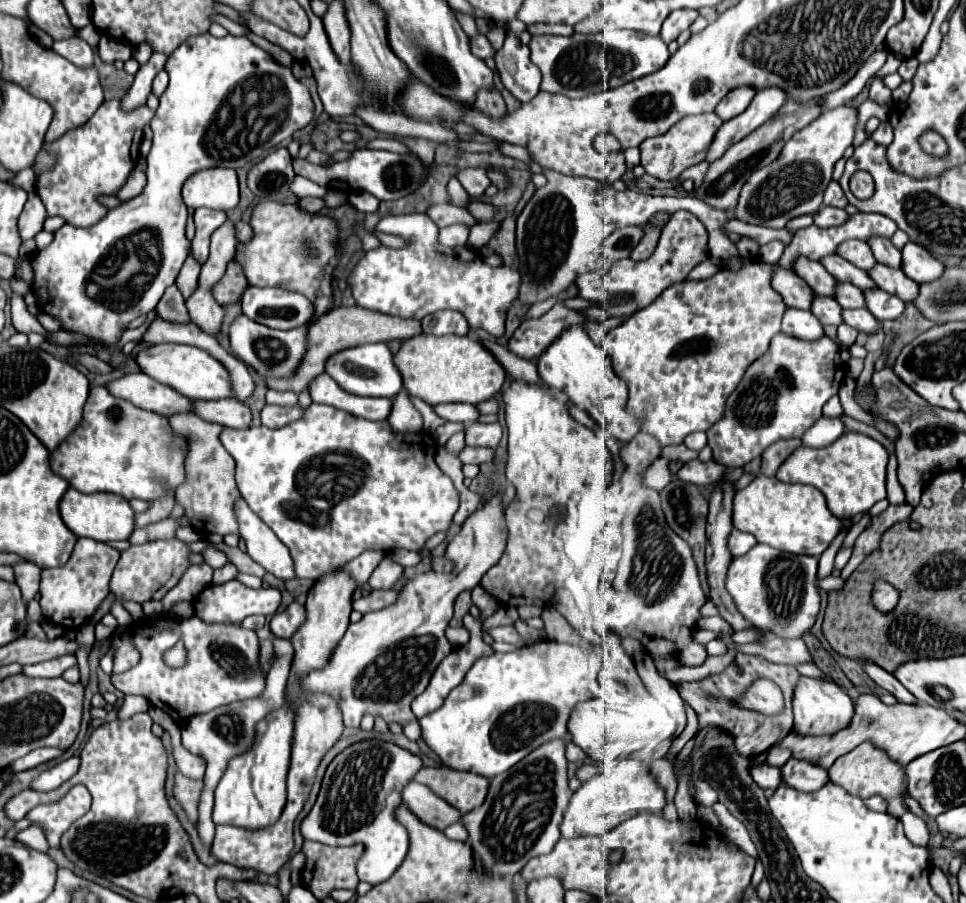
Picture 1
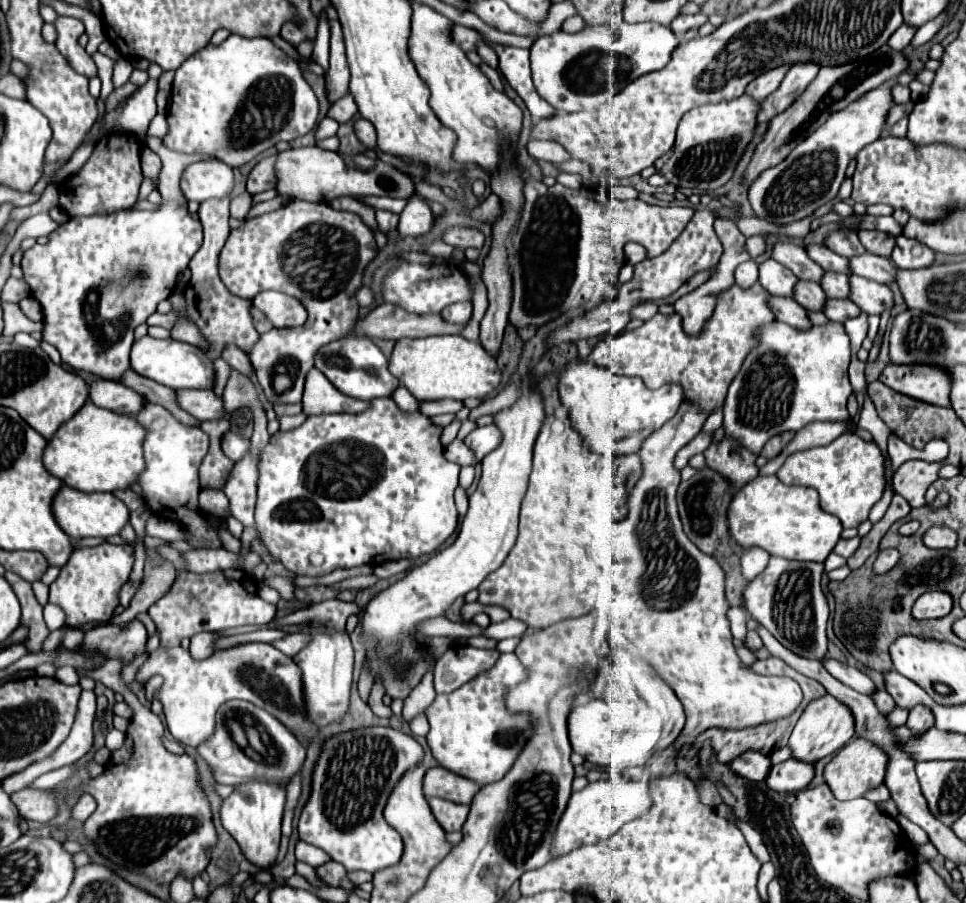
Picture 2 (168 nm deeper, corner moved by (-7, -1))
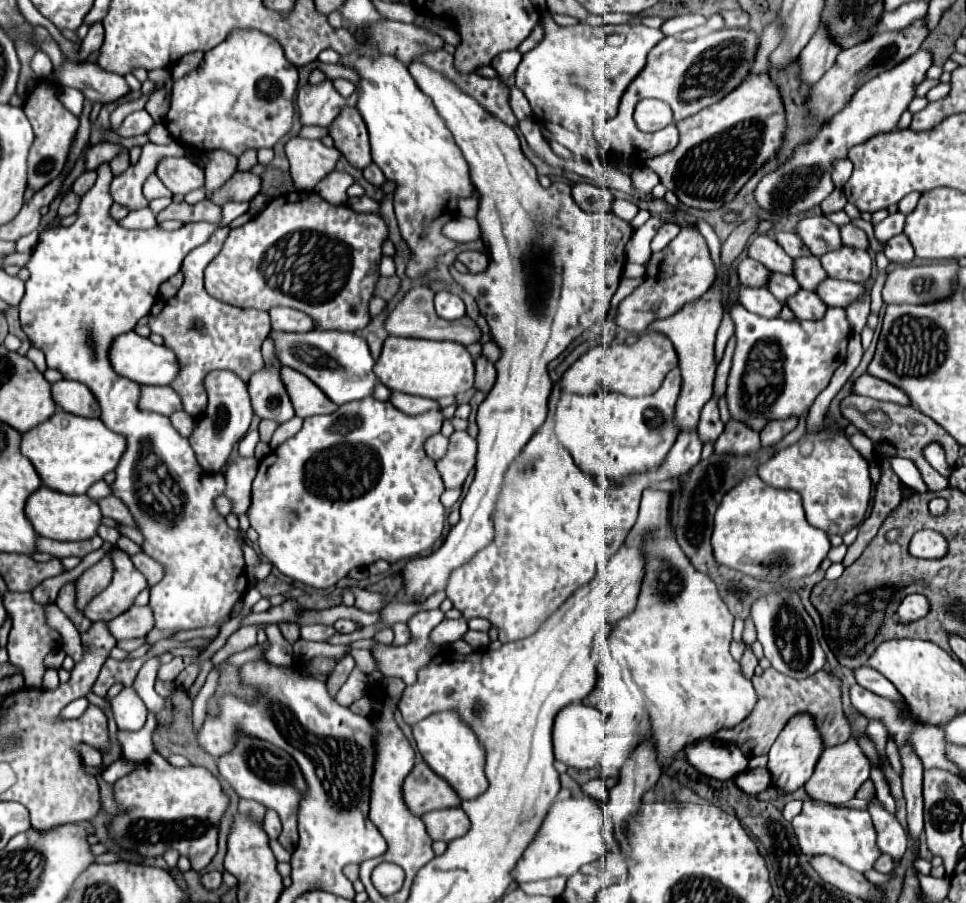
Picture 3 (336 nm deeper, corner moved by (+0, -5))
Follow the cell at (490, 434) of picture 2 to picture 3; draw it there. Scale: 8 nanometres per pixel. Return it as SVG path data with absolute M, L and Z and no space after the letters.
M466 431L450 435L450 449L442 461L436 461L446 489L460 489L476 463L476 441Z

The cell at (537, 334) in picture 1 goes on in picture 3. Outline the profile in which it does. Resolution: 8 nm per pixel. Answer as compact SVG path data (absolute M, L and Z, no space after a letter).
M686 227L666 245L666 249L652 255L646 269L646 281L620 303L616 323L626 331L644 331L652 321L670 317L670 313L678 313L682 305L702 297L702 293L712 287L714 279L716 269L708 253L706 239L696 227Z

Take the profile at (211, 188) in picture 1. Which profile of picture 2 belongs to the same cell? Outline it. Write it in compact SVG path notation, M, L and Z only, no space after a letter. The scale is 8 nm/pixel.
M217 159L191 163L181 177L181 189L189 201L203 203L207 199L231 197L235 187L233 169Z

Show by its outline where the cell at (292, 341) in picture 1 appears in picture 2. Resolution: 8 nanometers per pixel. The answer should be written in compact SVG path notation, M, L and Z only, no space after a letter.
M291 201L285 207L251 217L243 227L233 229L221 255L219 255L219 277L227 287L269 287L273 291L297 291L303 297L303 307L309 319L297 329L273 329L259 335L259 341L249 351L251 365L255 367L259 385L271 403L297 403L303 395L303 385L309 369L313 369L313 357L323 345L345 337L359 315L355 291L361 287L361 277L367 263L375 257L373 231L361 221L359 215L349 211L335 211L327 203Z

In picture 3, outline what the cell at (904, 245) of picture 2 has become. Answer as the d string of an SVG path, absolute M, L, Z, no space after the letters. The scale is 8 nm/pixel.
M900 233L900 235L892 237L890 241L886 241L884 253L886 253L886 257L888 257L890 261L894 261L894 263L908 263L908 261L914 259L912 243L910 243L910 239L908 239L904 233Z

